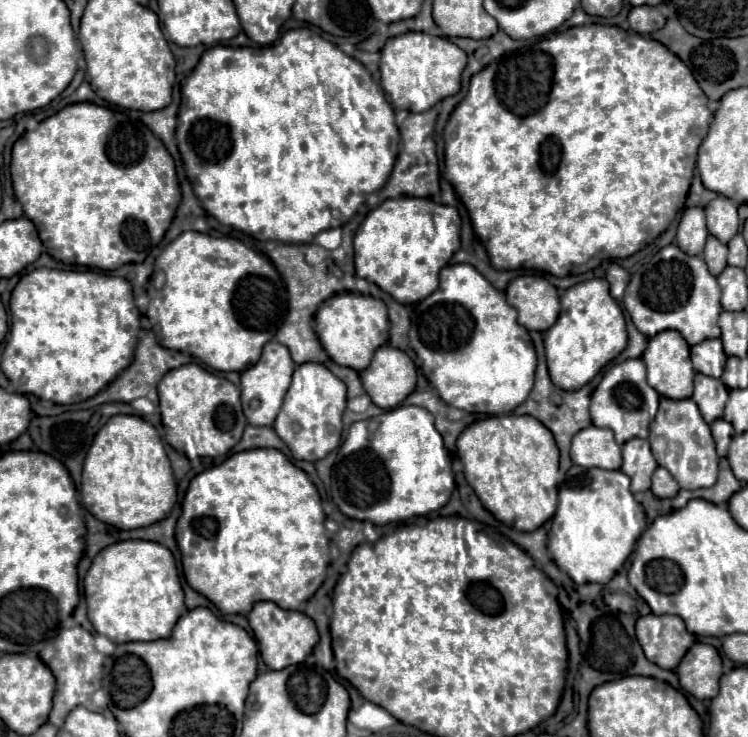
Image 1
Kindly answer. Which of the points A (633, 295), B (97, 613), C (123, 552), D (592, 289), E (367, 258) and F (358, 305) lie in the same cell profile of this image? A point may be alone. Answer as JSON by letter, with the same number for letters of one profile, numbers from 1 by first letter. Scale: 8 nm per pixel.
{"A":1,"B":2,"C":2,"D":3,"E":4,"F":5}

